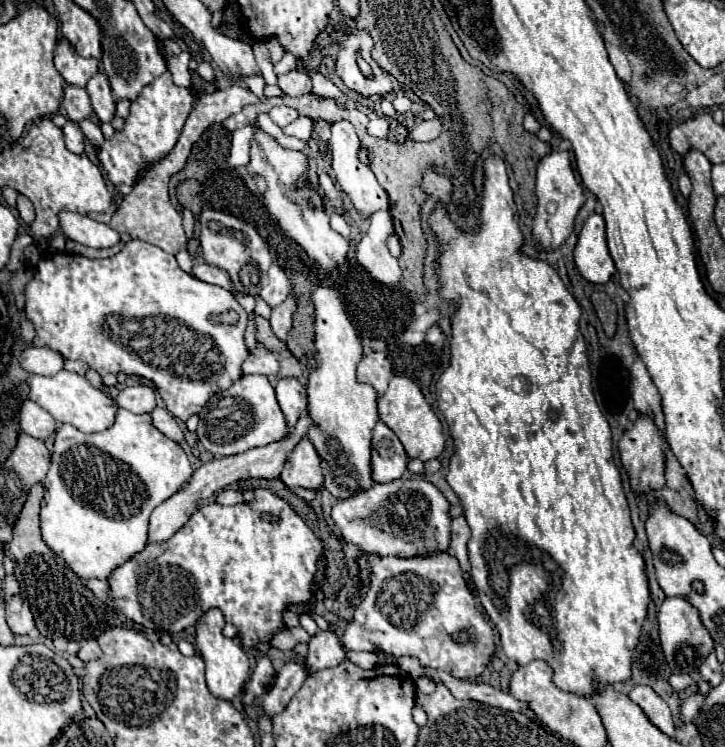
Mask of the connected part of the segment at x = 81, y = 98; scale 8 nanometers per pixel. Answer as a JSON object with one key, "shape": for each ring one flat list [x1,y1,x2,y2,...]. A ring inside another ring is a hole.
{"shape":[[65,86,65,94,63,94,63,108,69,120,73,122,81,122,83,118,89,118,89,114,93,112,91,102,89,102,89,94,85,92,85,88,79,86]]}

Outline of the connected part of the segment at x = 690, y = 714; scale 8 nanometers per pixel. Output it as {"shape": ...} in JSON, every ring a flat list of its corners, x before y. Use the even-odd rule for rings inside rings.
{"shape":[[691,694,691,696,687,696,687,698,681,702,681,706,679,706,679,722,681,722,681,724,693,722,693,718,697,716,703,700,705,700,705,696,701,696,701,694]]}

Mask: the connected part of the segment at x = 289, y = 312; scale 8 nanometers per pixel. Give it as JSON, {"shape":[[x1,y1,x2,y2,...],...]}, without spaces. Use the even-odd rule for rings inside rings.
{"shape":[[287,296,287,300,279,306,275,306,271,312,271,318,269,318,271,330,281,342,285,342,285,338,287,338,287,332,289,332,291,322,293,322,293,312,295,312,293,296]]}

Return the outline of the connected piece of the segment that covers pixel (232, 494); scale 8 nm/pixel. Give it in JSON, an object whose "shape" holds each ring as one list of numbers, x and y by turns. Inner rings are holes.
{"shape":[[223,490,217,496,217,502,219,504,241,504,245,500,243,500,243,492,241,490]]}

